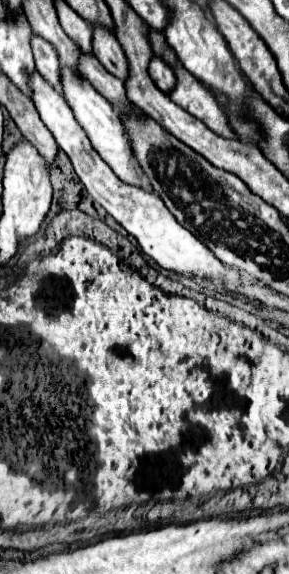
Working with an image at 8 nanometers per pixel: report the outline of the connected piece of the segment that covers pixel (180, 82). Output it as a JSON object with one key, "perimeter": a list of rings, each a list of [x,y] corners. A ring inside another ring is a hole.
{"perimeter":[[[176,62],[174,74],[176,74],[176,86],[168,94],[172,98],[172,102],[178,104],[188,114],[192,114],[194,118],[202,120],[216,134],[220,134],[224,138],[236,138],[236,134],[230,130],[228,122],[226,122],[226,114],[224,114],[222,106],[216,102],[216,98],[192,74],[188,74],[188,70],[184,70],[184,66],[180,62]]]}

